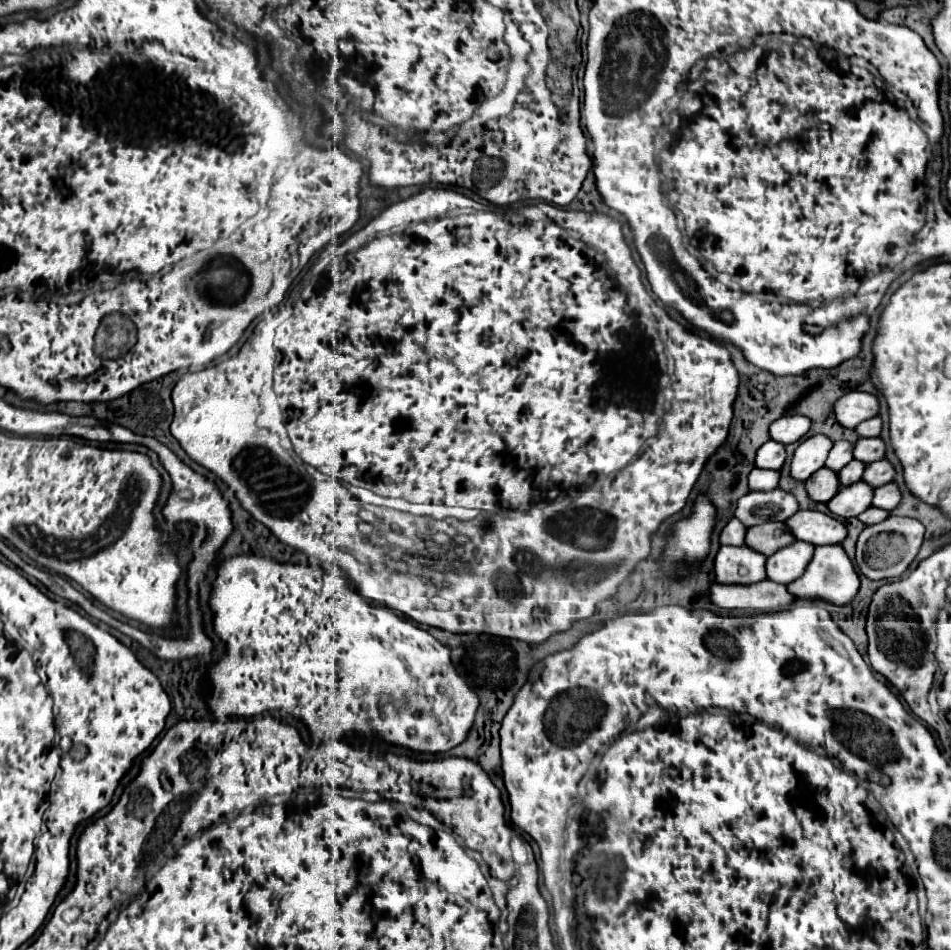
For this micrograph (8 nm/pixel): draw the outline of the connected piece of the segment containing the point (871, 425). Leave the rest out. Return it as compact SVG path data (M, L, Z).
M871 417L871 419L863 421L863 423L859 423L855 427L855 431L857 431L859 437L879 437L879 433L881 433L881 419L879 417Z

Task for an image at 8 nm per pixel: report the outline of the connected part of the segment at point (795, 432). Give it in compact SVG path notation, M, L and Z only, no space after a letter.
M785 415L771 423L769 435L771 441L777 441L781 445L789 445L799 441L809 431L809 419L801 415Z

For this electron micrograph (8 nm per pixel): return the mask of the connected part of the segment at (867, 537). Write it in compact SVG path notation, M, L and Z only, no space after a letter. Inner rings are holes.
M887 517L877 525L865 527L857 539L857 551L855 551L857 571L871 581L901 577L903 571L911 565L911 561L919 553L919 547L923 543L923 533L925 527L911 517Z

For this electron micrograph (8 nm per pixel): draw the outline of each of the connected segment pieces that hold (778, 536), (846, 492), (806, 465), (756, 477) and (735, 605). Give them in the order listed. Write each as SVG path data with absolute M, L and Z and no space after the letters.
M769 521L765 525L749 527L747 535L745 535L745 545L763 553L765 557L773 555L781 547L791 545L793 541L795 541L795 537L791 537L787 525L785 523L773 523L773 521Z
M857 481L849 487L839 489L837 495L831 501L827 501L827 507L835 517L851 519L861 515L871 505L871 499L873 499L873 487L865 485L863 481Z
M809 437L805 439L793 455L791 461L791 475L797 481L807 481L815 471L819 471L825 461L827 461L827 453L831 449L831 441L827 437Z
M753 469L749 473L749 491L767 491L771 487L777 487L779 471L765 471L765 469Z
M759 581L753 585L719 585L709 587L711 603L721 609L757 609L777 611L793 603L793 595L785 585L773 581Z

